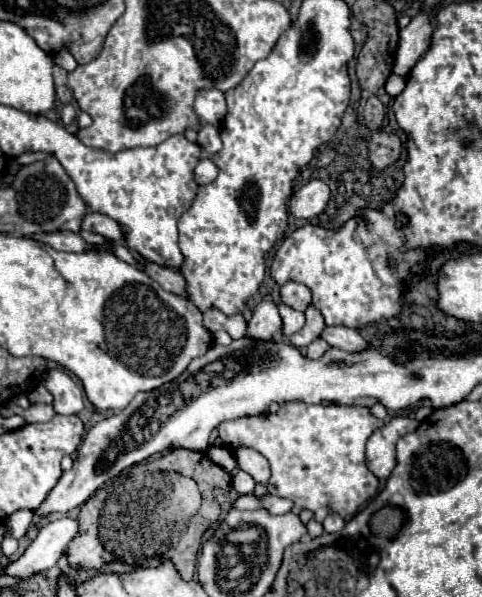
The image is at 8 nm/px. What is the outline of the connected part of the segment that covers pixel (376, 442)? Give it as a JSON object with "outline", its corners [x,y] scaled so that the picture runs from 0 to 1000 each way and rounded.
{"outline":[[[824,697],[795,717],[778,720],[761,740],[761,784],[782,801],[807,801],[820,771],[820,744],[832,730],[857,724],[869,714],[865,704],[844,697]]]}

